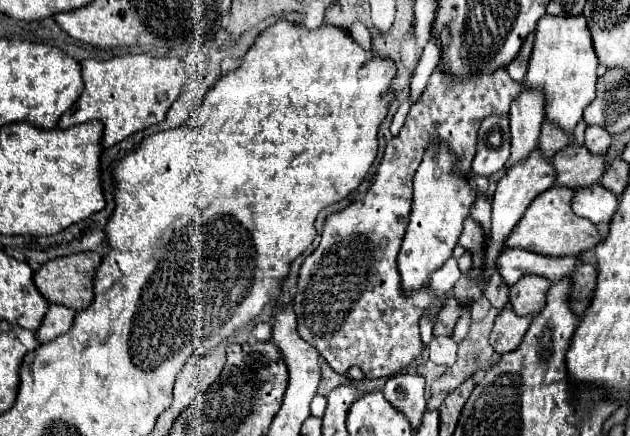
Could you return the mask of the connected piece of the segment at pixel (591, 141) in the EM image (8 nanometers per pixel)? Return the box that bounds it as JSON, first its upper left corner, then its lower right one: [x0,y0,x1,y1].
[585,126,611,154]

